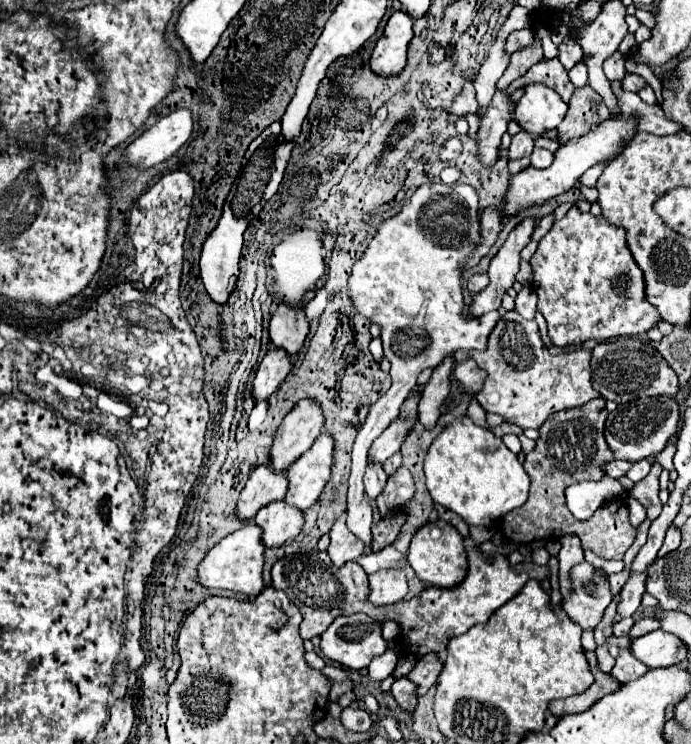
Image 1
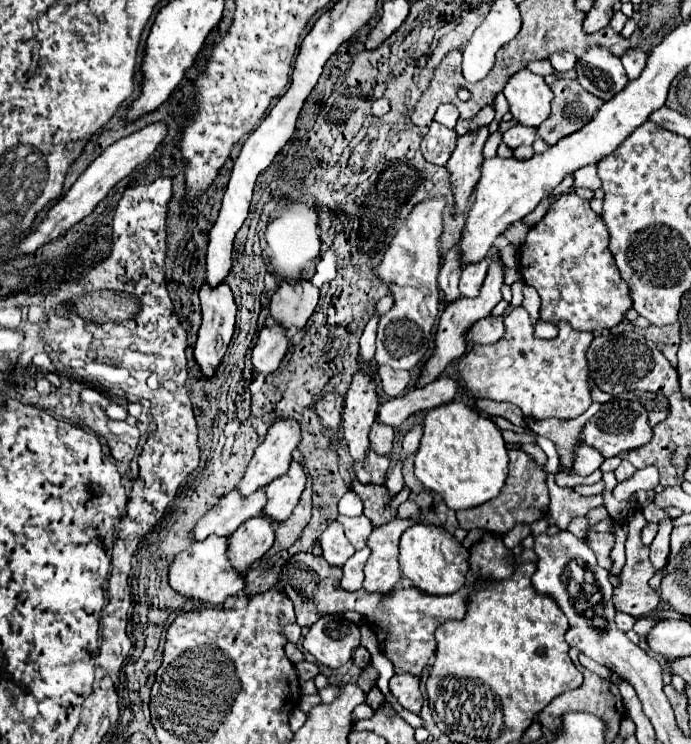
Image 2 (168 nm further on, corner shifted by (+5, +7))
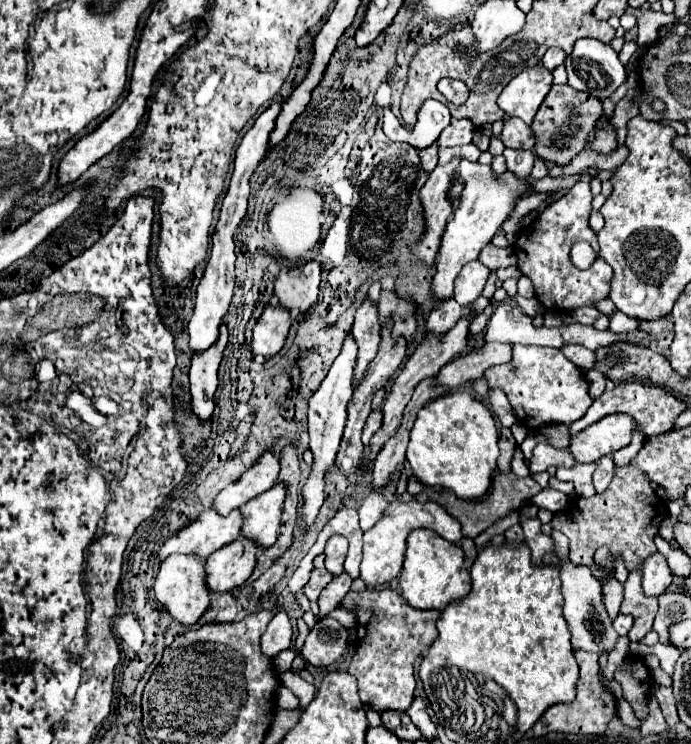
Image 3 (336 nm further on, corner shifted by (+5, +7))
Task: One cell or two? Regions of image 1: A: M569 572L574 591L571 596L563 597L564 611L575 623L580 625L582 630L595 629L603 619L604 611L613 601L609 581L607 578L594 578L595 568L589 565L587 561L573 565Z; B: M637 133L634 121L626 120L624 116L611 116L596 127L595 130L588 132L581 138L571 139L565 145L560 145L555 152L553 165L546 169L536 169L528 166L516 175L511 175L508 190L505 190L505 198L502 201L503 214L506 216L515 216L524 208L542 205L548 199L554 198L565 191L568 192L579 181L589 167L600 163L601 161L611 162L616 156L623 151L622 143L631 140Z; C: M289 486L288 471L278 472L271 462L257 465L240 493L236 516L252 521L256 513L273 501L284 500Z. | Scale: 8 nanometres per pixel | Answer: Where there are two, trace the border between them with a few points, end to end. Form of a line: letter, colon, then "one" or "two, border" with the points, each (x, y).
A: one
B: one
C: one

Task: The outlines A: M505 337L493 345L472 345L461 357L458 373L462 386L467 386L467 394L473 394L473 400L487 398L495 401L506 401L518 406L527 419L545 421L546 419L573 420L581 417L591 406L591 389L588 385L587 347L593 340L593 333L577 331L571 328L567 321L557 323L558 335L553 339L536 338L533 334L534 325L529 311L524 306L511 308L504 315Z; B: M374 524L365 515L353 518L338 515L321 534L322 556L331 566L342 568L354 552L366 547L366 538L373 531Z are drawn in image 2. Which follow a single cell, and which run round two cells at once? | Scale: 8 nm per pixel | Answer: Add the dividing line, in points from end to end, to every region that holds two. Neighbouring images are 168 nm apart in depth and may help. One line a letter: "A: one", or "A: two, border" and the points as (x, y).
A: one
B: two, border (337, 521), (344, 535), (356, 550)

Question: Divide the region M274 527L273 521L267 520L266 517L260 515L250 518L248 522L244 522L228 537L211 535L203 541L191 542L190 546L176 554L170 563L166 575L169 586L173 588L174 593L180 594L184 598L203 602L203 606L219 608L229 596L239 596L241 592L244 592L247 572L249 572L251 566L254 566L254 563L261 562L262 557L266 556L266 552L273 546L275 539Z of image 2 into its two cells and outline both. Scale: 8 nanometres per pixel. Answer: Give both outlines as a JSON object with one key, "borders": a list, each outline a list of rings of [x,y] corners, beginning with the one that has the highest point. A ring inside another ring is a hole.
{"borders":[[[[260,515],[250,518],[226,537],[226,559],[234,573],[246,577],[251,566],[261,562],[262,557],[273,546],[274,527],[273,521]]],[[[208,536],[205,540],[191,542],[190,546],[176,554],[166,575],[174,593],[192,601],[203,602],[203,606],[219,608],[229,596],[244,592],[246,577],[242,577],[228,564],[226,559],[226,537]]]]}

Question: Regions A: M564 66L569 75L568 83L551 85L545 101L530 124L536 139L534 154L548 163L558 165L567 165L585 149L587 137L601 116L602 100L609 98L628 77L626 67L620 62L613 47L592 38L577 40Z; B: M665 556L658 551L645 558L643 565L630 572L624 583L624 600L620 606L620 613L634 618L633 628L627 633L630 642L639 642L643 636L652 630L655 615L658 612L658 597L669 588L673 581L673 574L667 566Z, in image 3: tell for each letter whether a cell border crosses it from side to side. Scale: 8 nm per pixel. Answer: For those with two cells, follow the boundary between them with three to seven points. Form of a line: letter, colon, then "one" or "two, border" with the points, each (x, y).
A: two, border (568, 82), (574, 89), (592, 93), (601, 100)
B: two, border (642, 565), (641, 588), (648, 596), (657, 597)

